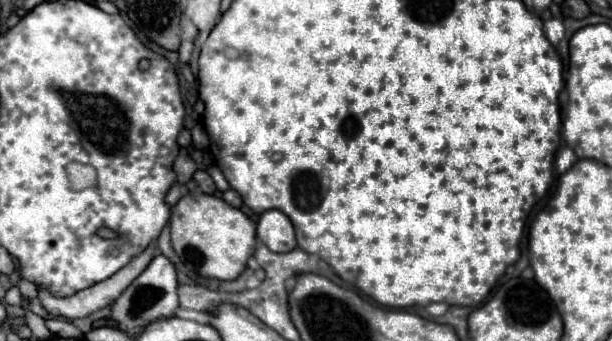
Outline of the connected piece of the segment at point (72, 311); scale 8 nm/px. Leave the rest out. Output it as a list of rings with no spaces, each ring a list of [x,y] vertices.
[[[151,244],[111,278],[107,278],[91,288],[85,288],[69,298],[57,298],[57,296],[51,296],[49,292],[43,292],[45,310],[51,316],[63,316],[67,320],[89,316],[89,314],[109,306],[113,300],[117,300],[117,296],[149,266],[149,262],[157,254],[159,254],[157,244]]]

